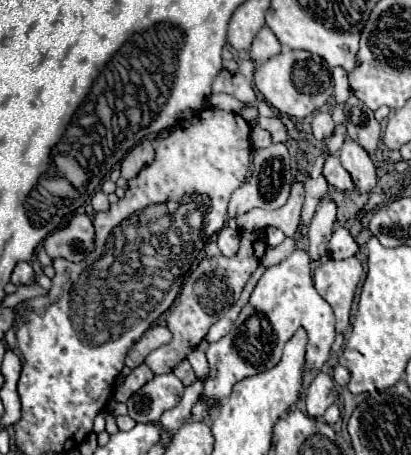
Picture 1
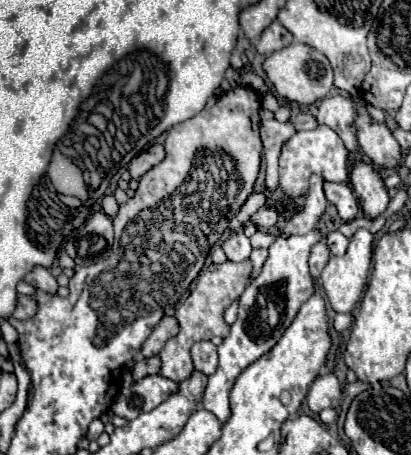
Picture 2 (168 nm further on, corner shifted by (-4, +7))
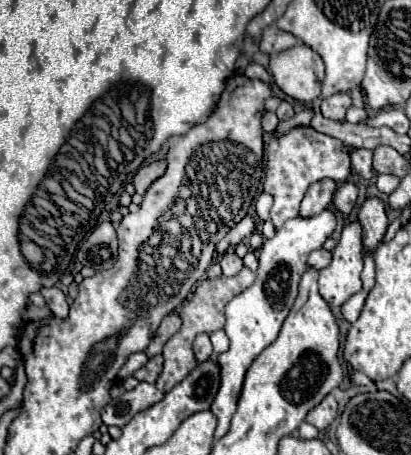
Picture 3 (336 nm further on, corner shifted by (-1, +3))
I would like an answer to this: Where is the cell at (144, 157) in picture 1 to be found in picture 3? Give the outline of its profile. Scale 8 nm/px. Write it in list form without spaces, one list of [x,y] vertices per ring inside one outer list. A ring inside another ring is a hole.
[[[157,160],[157,162],[151,162],[151,164],[147,164],[147,166],[141,166],[139,172],[137,172],[135,178],[133,178],[133,186],[135,186],[137,194],[143,196],[143,194],[147,192],[147,188],[149,188],[157,178],[161,178],[161,176],[165,174],[165,170],[167,170],[167,162],[165,162],[165,160]]]

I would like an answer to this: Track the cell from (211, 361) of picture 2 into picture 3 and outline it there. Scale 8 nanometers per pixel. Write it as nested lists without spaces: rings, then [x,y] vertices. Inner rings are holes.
[[[199,334],[199,336],[195,338],[195,342],[193,342],[193,352],[195,352],[195,356],[197,356],[199,362],[211,358],[211,354],[213,354],[213,346],[211,346],[207,334]]]

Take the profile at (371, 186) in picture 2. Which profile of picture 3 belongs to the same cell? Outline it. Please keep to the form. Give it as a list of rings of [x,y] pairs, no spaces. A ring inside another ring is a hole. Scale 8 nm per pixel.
[[[367,198],[359,210],[359,220],[363,224],[363,252],[373,252],[385,232],[387,232],[387,214],[379,198]]]

